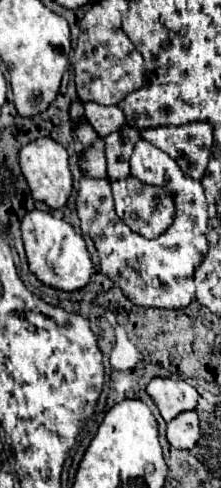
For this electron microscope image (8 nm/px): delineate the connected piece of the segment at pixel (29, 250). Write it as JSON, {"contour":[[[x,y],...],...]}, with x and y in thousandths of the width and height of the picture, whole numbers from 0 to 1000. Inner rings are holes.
{"contour":[[[131,432],[95,453],[95,482],[131,551],[186,580],[267,596],[348,596],[403,580],[421,539],[394,502],[303,453],[258,449],[204,432]]]}

